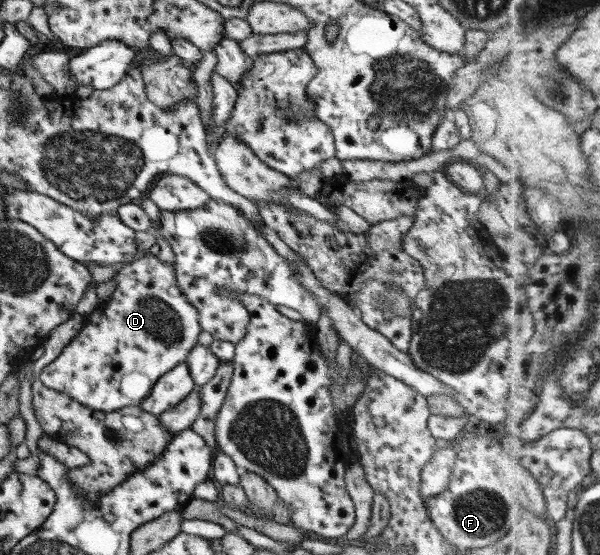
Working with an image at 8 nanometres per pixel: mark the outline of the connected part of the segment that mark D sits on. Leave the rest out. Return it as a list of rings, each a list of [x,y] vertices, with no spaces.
[[[143,254],[122,266],[111,279],[117,282],[117,286],[109,300],[100,303],[96,316],[83,324],[57,358],[49,362],[37,376],[41,385],[57,394],[68,395],[85,408],[103,412],[139,405],[160,376],[184,363],[201,332],[197,311],[179,290],[174,267],[170,264],[161,262],[151,254]]]

